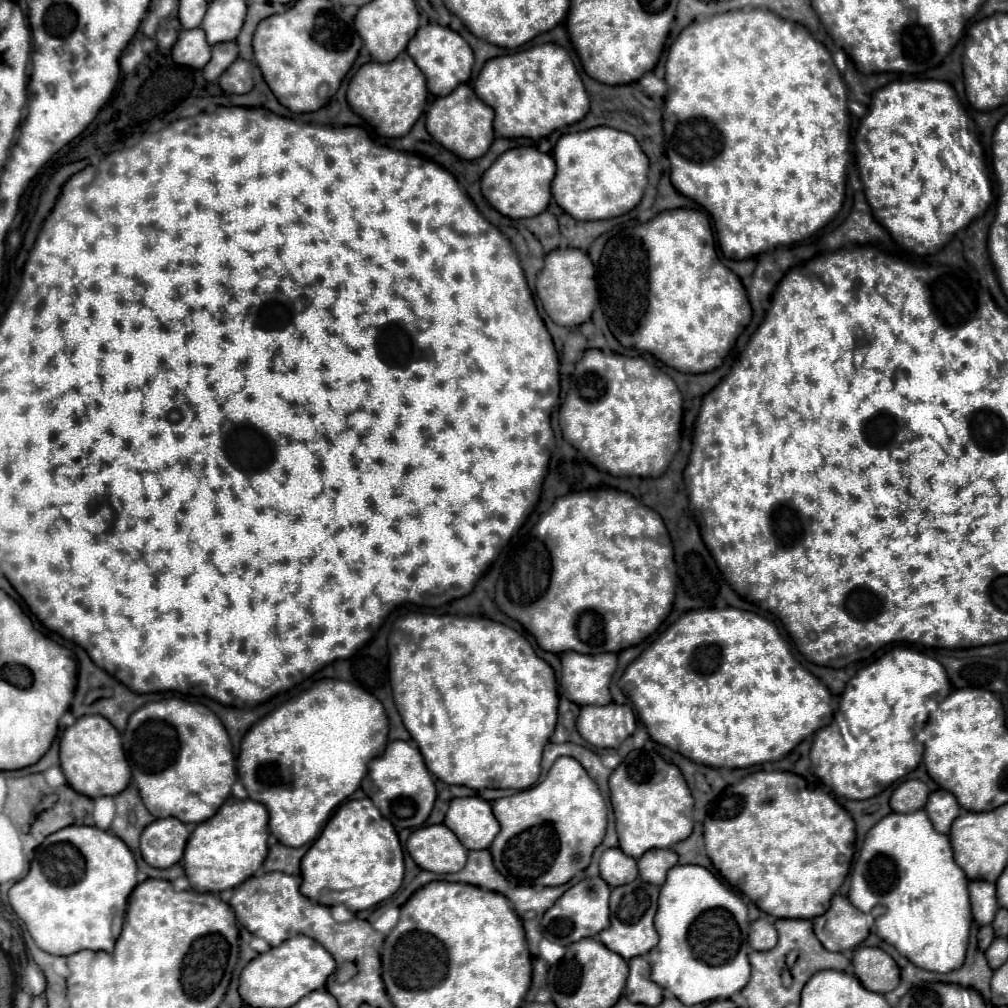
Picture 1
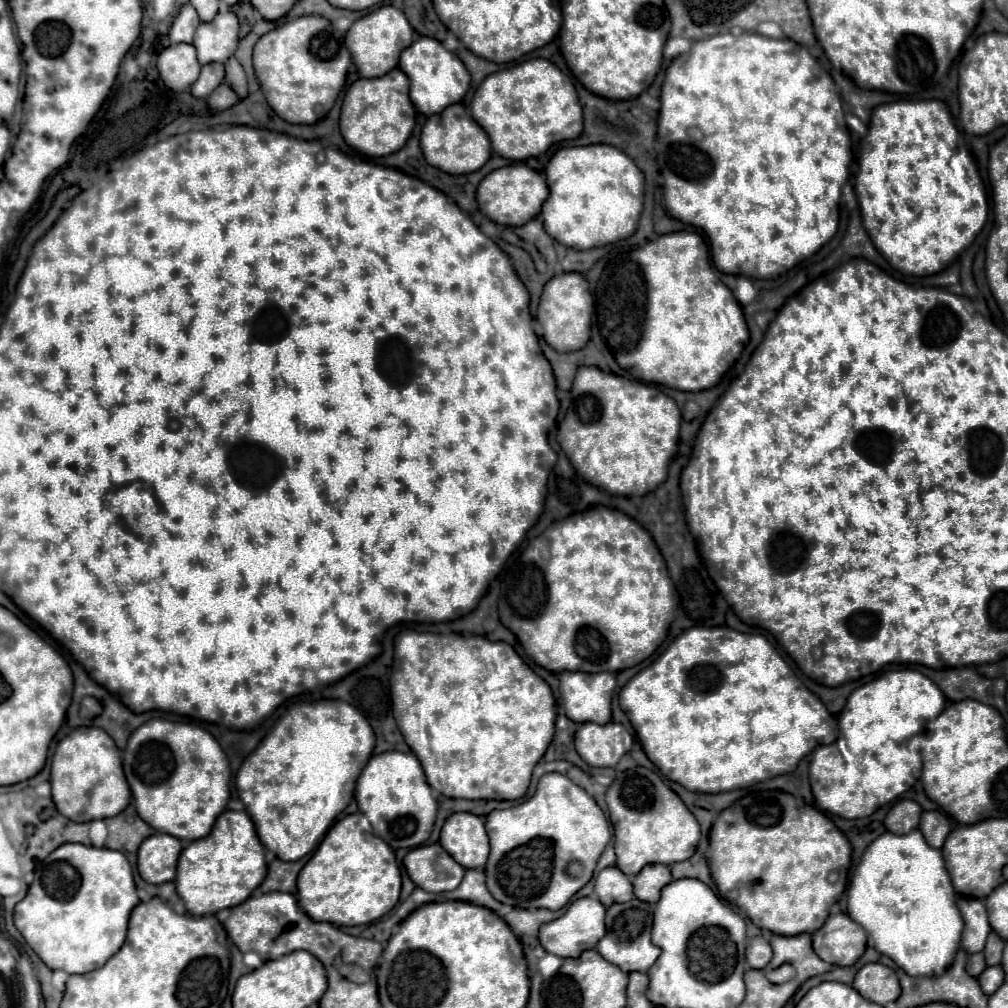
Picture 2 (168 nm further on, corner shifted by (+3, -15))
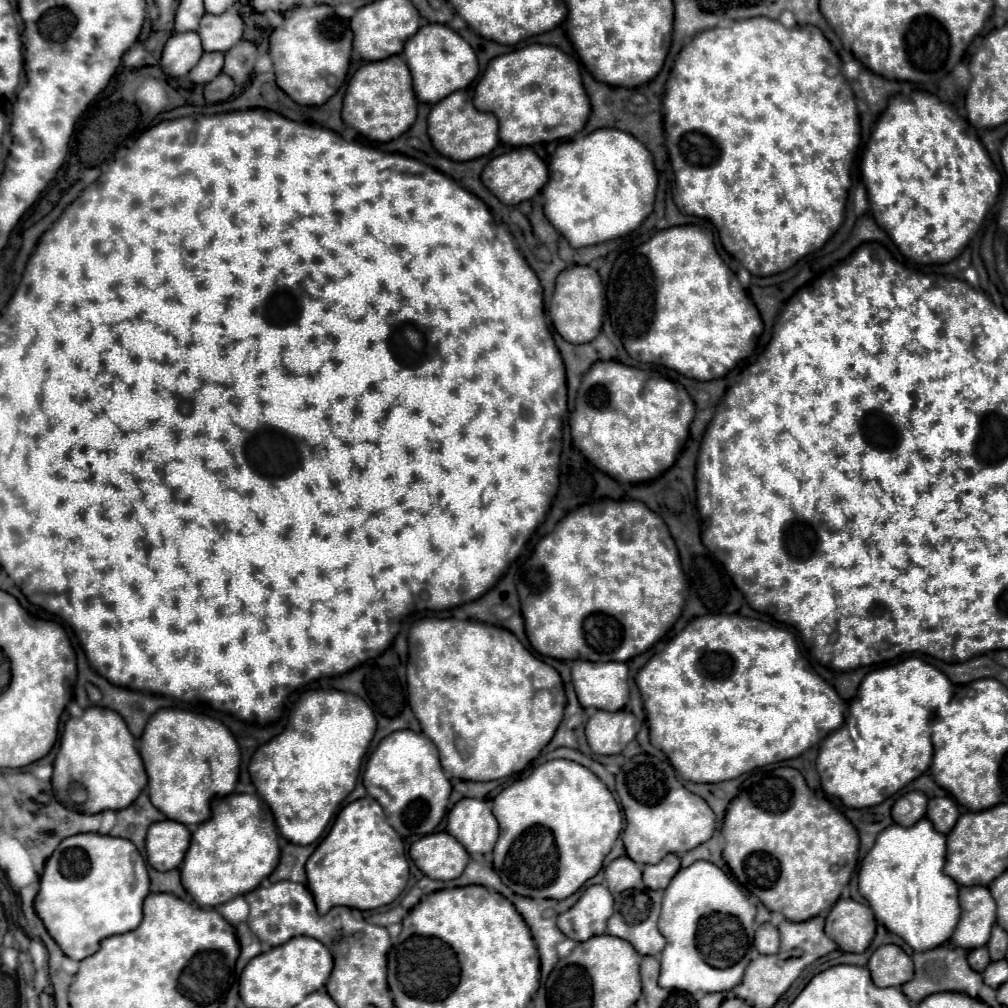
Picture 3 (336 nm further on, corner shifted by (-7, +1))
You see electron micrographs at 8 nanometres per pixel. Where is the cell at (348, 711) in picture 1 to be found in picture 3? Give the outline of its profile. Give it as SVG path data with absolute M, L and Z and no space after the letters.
M308 690L293 708L284 732L254 752L248 770L258 794L272 808L280 834L294 844L312 844L324 836L344 798L354 790L364 754L376 732L376 718L360 696L340 690Z

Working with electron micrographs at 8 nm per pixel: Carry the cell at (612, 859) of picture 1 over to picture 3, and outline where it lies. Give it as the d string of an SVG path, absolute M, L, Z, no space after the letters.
M622 856L610 862L604 870L604 876L606 876L608 890L612 894L642 886L642 866L632 862L628 856Z

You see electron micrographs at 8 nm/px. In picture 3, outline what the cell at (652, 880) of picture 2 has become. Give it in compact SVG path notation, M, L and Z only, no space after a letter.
M668 854L658 864L644 866L642 878L644 878L646 888L650 888L650 890L664 890L678 870L680 870L680 858L674 856L674 854Z

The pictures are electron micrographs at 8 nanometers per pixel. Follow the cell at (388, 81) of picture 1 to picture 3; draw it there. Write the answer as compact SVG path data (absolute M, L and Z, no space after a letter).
M398 54L388 60L368 62L356 70L344 94L342 120L376 142L390 142L412 126L416 120L416 96L412 92L412 78L404 64L404 56Z

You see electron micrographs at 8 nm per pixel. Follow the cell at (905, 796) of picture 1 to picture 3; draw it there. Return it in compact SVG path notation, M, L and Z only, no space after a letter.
M908 792L894 802L892 818L900 826L912 826L920 818L924 818L926 806L928 806L928 798L922 792Z

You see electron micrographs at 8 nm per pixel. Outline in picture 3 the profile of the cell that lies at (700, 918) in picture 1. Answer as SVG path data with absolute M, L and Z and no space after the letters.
M698 860L688 868L680 868L680 872L672 878L668 888L664 890L662 914L658 920L658 930L666 938L666 948L660 954L662 970L660 970L660 986L662 988L680 988L684 992L726 992L740 984L744 976L744 968L750 960L758 956L754 948L754 914L756 906L748 900L748 896L740 890L740 886L726 876L712 862Z

